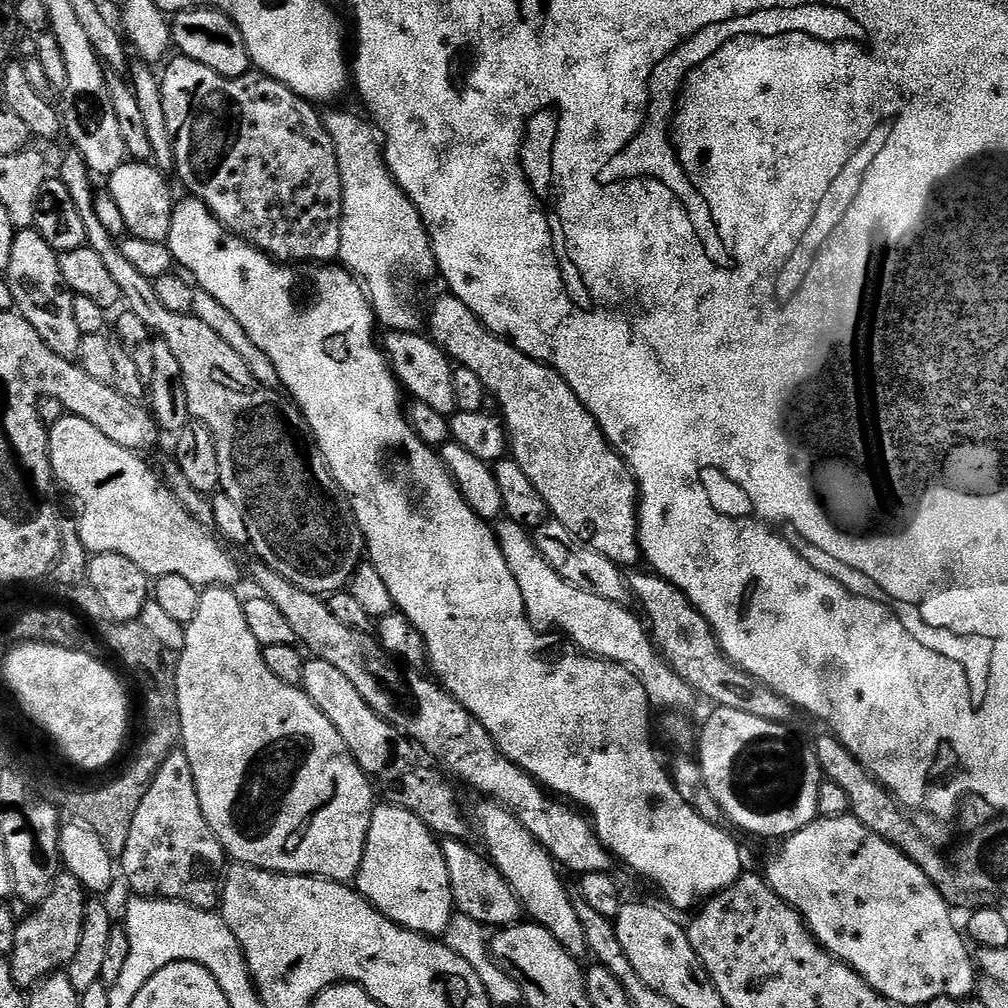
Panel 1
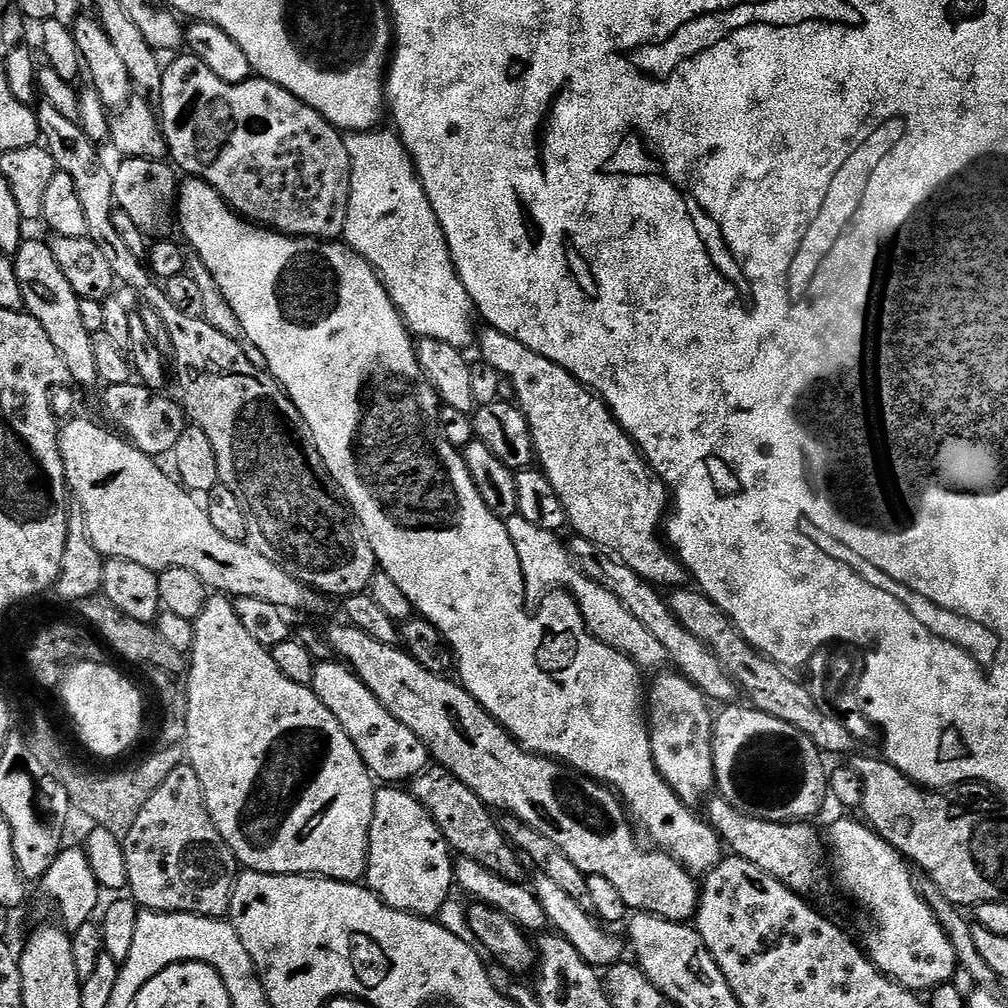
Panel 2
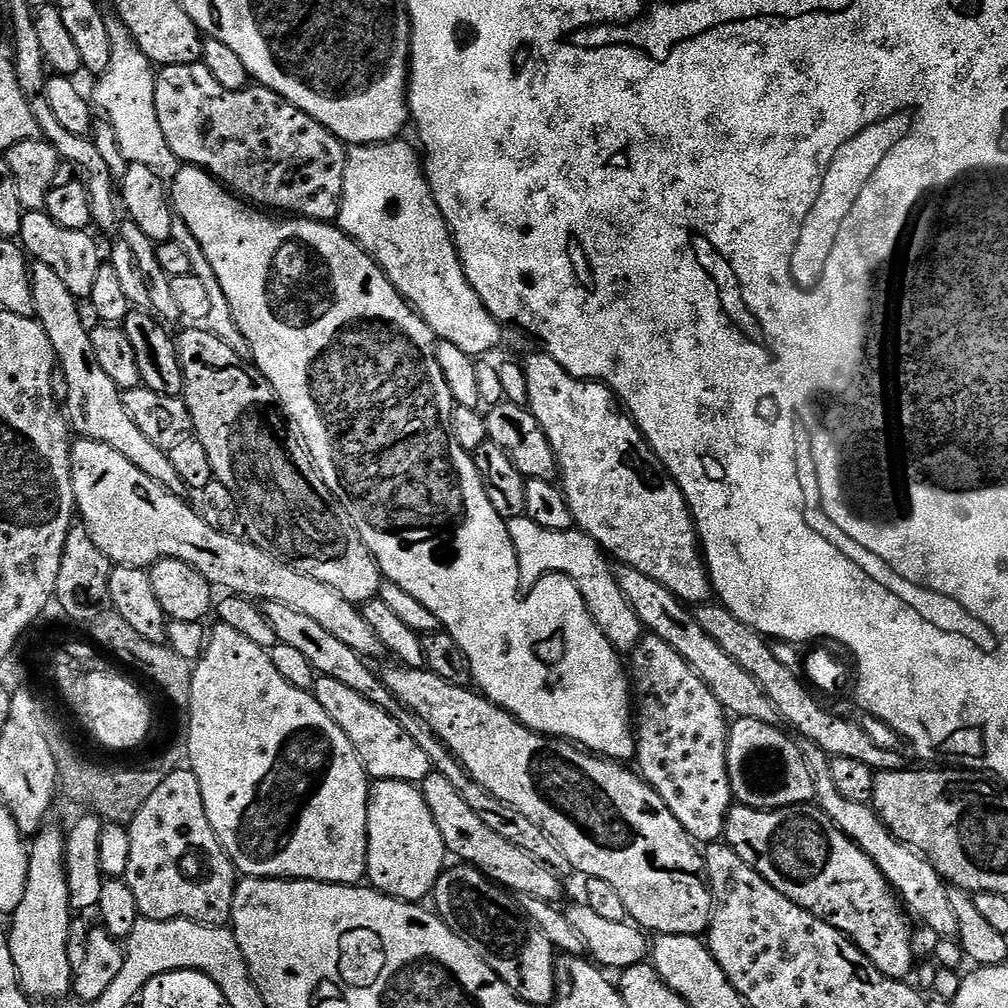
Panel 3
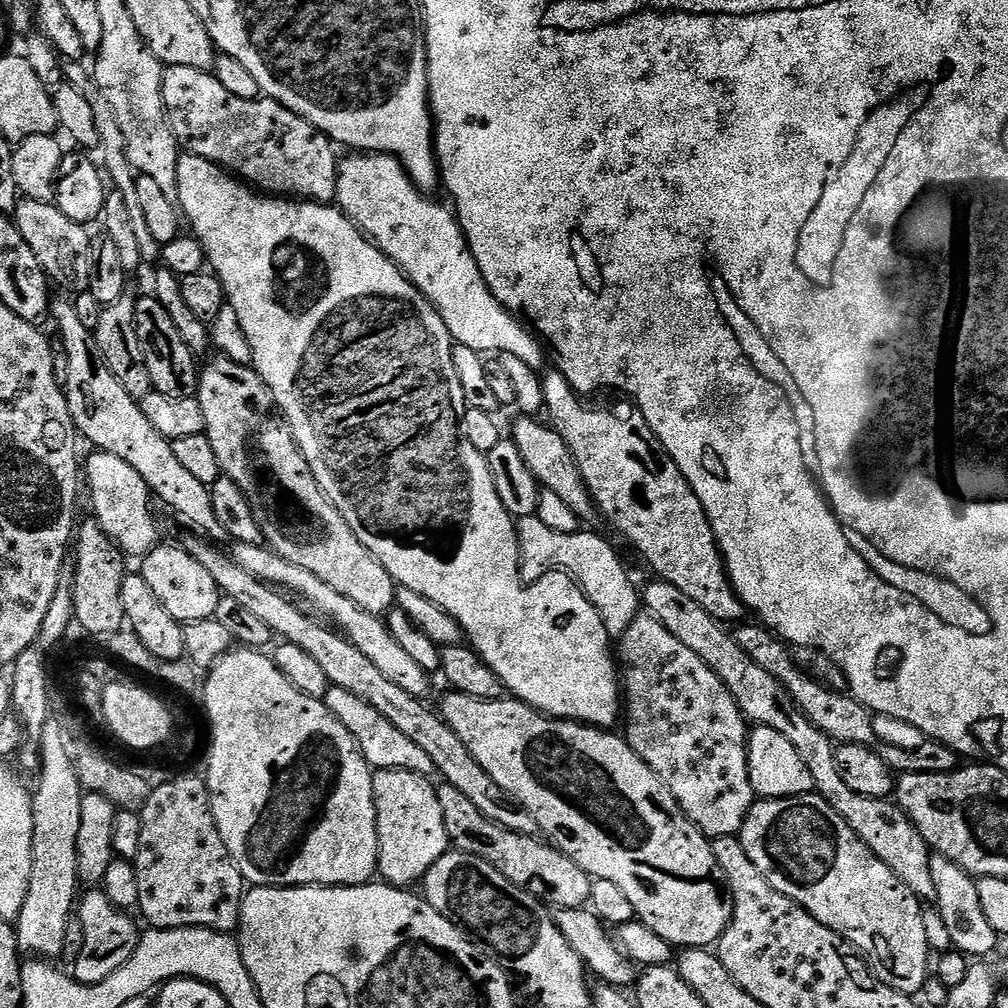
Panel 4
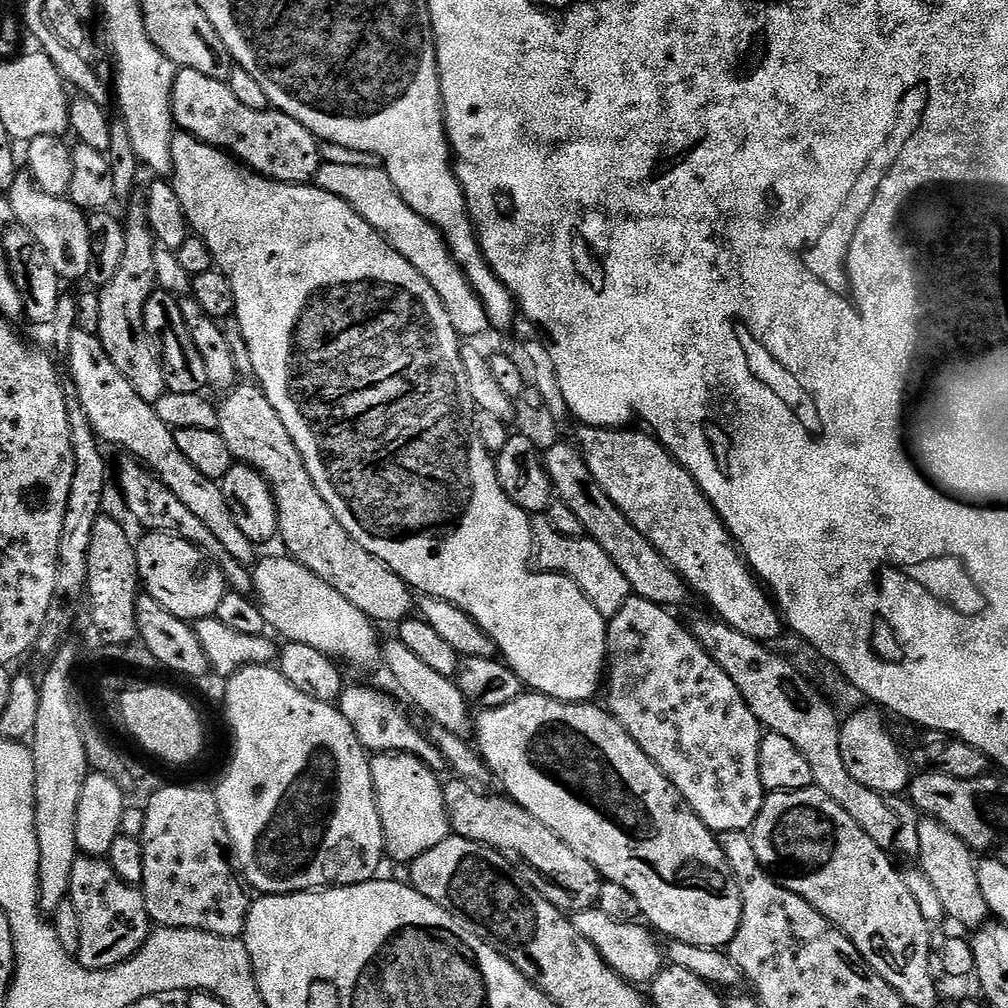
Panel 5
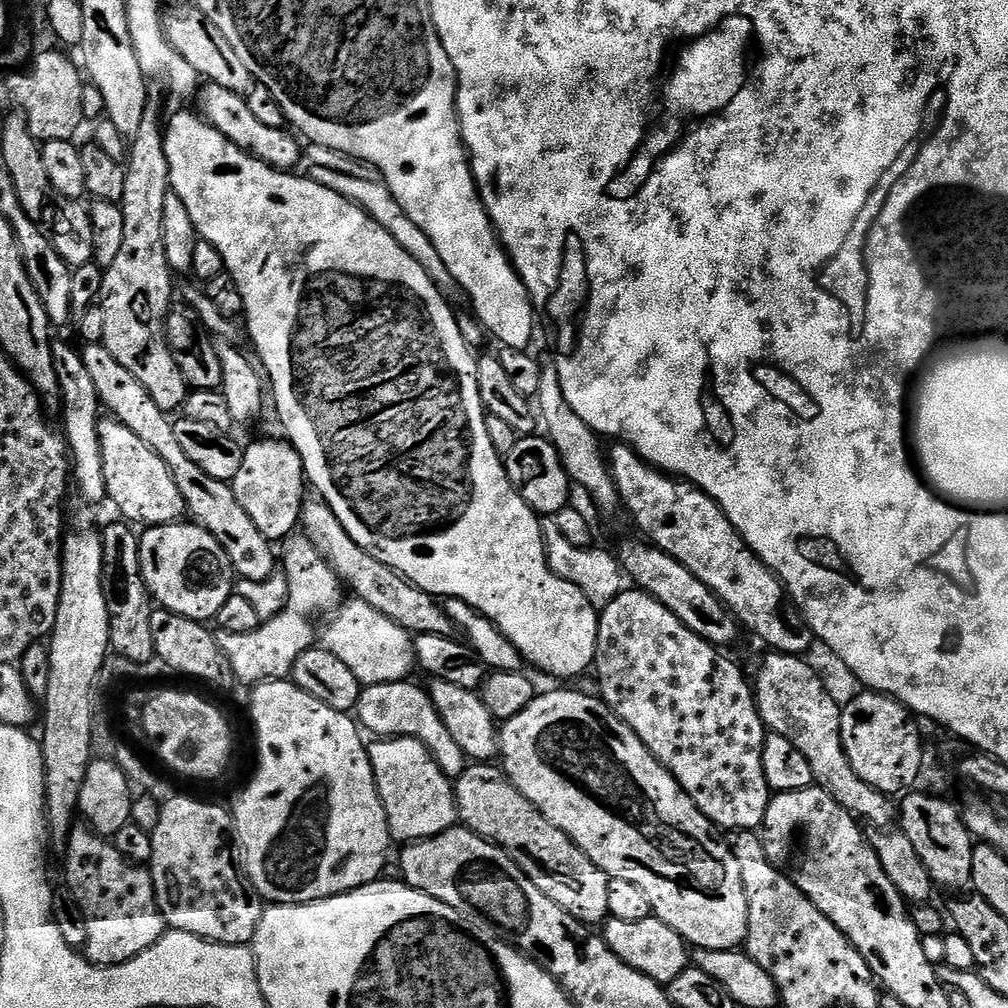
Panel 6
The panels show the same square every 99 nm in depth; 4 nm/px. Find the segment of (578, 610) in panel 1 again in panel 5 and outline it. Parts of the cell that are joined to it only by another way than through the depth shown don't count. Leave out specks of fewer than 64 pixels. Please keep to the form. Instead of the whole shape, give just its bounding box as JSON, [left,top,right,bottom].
[532,514,633,618]

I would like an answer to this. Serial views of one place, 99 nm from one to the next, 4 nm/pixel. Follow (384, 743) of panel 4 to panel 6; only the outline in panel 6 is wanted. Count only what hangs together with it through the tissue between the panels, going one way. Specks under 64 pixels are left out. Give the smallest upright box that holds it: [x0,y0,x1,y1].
[354,680,470,780]

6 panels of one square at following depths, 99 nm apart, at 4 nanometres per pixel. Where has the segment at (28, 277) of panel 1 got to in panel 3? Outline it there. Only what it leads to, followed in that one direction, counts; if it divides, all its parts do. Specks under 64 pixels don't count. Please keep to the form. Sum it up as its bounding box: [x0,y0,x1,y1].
[30,262,186,493]

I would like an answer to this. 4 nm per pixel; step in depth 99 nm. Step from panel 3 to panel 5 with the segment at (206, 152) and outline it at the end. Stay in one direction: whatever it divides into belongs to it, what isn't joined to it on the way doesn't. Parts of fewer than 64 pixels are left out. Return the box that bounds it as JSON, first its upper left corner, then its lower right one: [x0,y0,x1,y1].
[172,68,322,185]

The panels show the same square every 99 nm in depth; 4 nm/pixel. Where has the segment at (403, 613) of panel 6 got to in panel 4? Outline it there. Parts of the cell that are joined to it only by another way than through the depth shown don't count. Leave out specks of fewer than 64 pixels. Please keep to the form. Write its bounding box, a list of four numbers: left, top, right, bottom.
[198,358,398,617]

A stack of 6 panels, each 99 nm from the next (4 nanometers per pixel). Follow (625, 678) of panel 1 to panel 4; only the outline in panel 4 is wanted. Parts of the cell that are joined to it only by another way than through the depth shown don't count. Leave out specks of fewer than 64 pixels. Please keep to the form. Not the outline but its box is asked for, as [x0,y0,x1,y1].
[175,154,622,729]

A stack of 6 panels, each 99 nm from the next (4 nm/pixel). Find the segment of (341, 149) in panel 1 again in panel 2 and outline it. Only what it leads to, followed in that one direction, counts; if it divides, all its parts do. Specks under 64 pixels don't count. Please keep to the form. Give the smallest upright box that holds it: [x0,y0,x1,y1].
[343,131,474,349]

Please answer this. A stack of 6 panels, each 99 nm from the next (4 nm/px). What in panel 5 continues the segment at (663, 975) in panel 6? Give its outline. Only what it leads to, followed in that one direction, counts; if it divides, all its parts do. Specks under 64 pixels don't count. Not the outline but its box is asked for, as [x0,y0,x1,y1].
[570,906,666,985]

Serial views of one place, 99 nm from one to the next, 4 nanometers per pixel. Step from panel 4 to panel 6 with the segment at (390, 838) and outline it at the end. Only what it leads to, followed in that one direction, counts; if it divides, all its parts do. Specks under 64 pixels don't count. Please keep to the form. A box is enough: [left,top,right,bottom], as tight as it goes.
[367,736,457,841]

